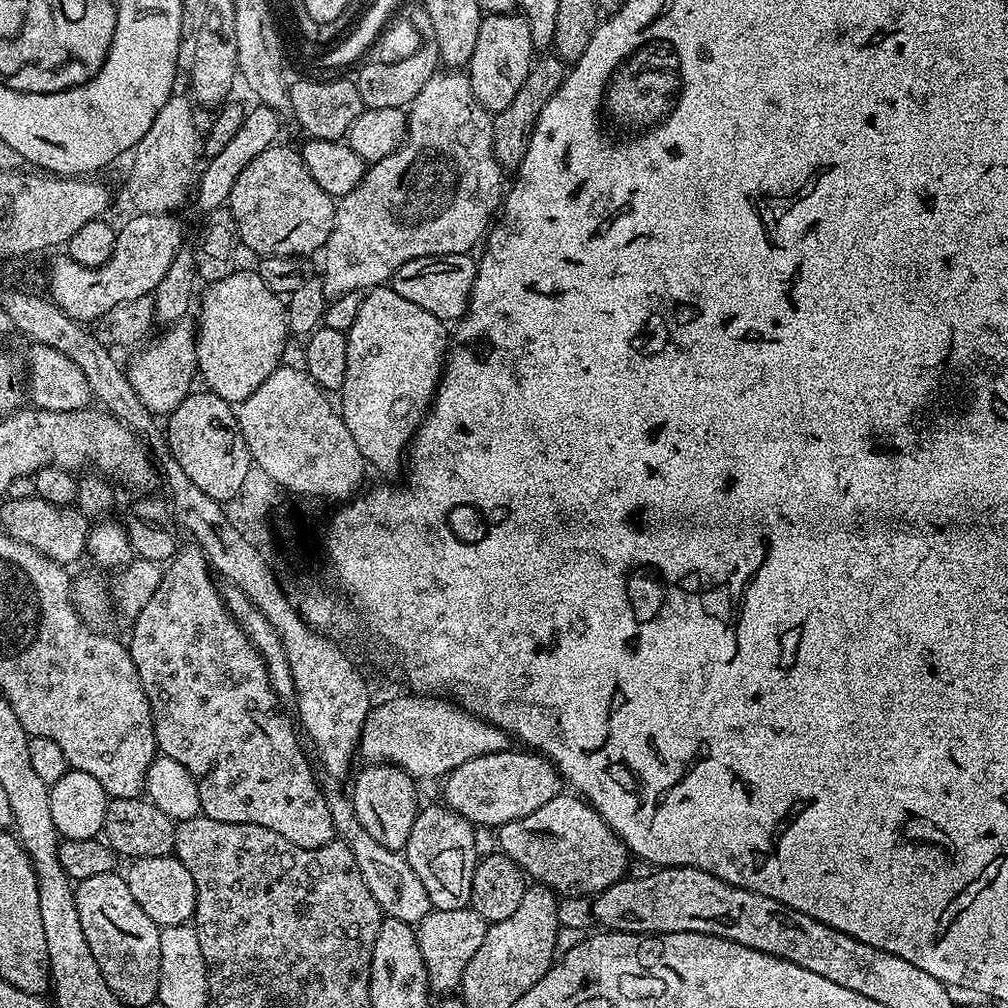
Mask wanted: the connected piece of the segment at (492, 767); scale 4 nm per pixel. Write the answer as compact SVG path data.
M509 750L479 755L456 767L445 777L445 805L466 817L474 826L499 828L506 822L518 821L559 795L560 775L546 756L528 750Z

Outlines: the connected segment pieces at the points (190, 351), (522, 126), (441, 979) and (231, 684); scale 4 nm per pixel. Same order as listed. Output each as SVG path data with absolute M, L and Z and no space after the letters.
M185 318L167 325L156 341L137 349L129 364L126 364L128 381L134 386L134 392L138 394L142 404L151 410L153 415L168 415L193 389L192 382L195 382L199 369L196 352L198 332L193 321L192 324L190 321L191 319Z
M544 54L533 59L532 68L526 74L526 82L522 82L518 94L514 94L510 106L506 106L506 110L495 113L492 121L494 154L498 158L501 169L515 170L519 168L522 158L526 158L526 150L530 146L534 126L538 126L538 114L542 114L542 106L546 106L546 102L550 102L553 94L560 89L565 75L566 64L559 56Z
M471 906L446 911L433 909L418 925L419 948L422 950L424 965L427 966L429 987L435 993L448 994L459 987L461 976L481 946L488 925L488 921Z
M181 547L167 562L162 582L158 582L158 590L154 590L154 594L150 594L150 602L146 602L146 606L142 606L142 610L134 617L133 624L136 625L132 628L132 641L127 641L126 647L138 670L138 678L146 690L146 698L150 702L156 747L163 755L174 758L174 762L182 762L182 766L186 766L186 770L190 770L190 774L198 786L200 811L203 815L214 818L218 822L266 826L266 830L274 830L278 834L282 834L282 838L294 842L294 846L321 848L322 845L329 844L337 835L334 822L331 821L326 792L320 789L320 784L316 781L316 776L312 773L312 768L308 765L308 760L304 757L299 742L296 741L297 725L294 720L294 725L292 725L291 718L286 713L280 712L281 701L268 682L267 666L264 664L263 658L260 657L259 650L252 645L238 622L224 607L221 589L217 582L215 584L212 581L211 575L213 576L213 573L210 571L208 559L204 557L204 552L200 547Z

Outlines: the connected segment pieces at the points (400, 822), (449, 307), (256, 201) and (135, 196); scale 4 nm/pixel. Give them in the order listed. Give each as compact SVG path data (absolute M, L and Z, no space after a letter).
M368 764L365 769L355 773L356 785L350 791L358 820L377 844L399 852L408 845L410 830L414 830L417 781L394 764Z
M467 252L445 256L419 256L398 266L390 286L395 292L402 294L402 298L414 302L414 306L422 306L422 310L434 314L434 318L456 322L468 309L468 300L472 297L477 271L477 257Z
M277 142L272 147L262 150L242 174L234 182L228 195L226 207L231 210L236 223L236 235L239 243L244 244L252 252L257 252L257 257L266 256L302 256L307 257L308 252L319 253L325 242L330 238L330 230L334 230L337 201L314 178L310 178L310 170L306 170L304 159L294 147L287 148L283 142Z
M174 94L171 96L165 106L162 106L162 109L159 110L158 115L154 118L154 122L151 123L150 129L142 136L139 142L136 144L136 147L132 151L131 158L132 164L128 172L128 180L126 182L126 188L128 190L128 196L130 198L131 204L135 207L133 208L139 215L144 215L146 213L158 213L160 215L167 215L177 211L176 208L183 202L187 192L190 192L192 183L195 181L198 164L196 168L196 162L198 158L200 159L200 132L196 130L196 124L194 122L194 109L193 101L187 96L180 96L180 94Z

